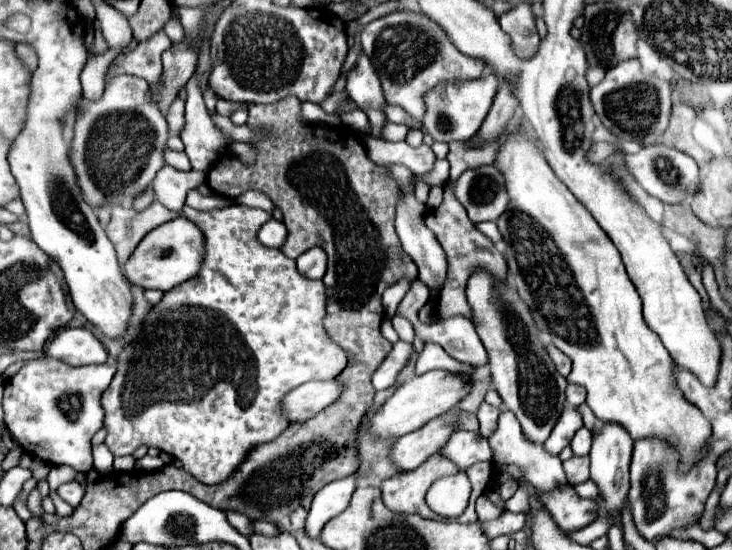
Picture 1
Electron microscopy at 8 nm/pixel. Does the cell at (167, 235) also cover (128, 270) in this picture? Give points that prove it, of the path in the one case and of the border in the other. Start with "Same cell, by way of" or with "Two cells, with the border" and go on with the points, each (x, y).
Same cell, by way of (139, 253)

